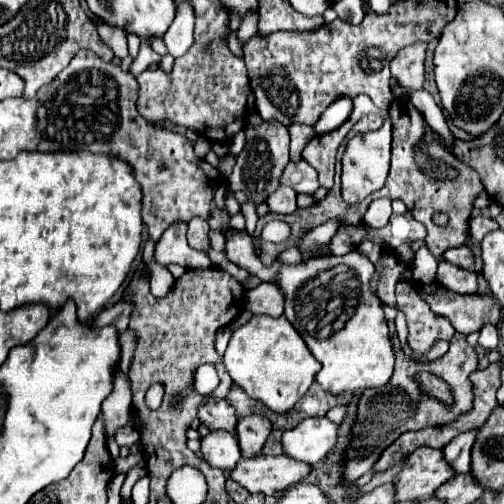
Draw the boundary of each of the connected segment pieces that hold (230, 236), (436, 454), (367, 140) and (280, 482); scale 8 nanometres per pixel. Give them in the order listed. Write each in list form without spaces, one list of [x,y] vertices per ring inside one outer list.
[[[227,230],[227,256],[237,266],[249,270],[263,282],[277,282],[277,286],[285,294],[285,316],[295,326],[295,330],[301,334],[313,356],[323,364],[321,370],[315,374],[315,380],[331,394],[341,392],[361,392],[365,388],[377,388],[385,386],[393,374],[395,354],[389,340],[389,326],[383,314],[381,300],[371,292],[371,278],[375,274],[375,266],[361,256],[357,250],[351,250],[343,256],[317,256],[303,260],[299,264],[285,264],[279,258],[271,266],[263,266],[261,260],[255,256],[255,248],[247,232]]]
[[[433,448],[415,450],[395,480],[395,502],[419,502],[433,496],[433,492],[453,478],[443,452]]]
[[[385,114],[384,117],[383,124],[379,130],[357,134],[355,138],[351,138],[347,142],[345,154],[341,159],[341,194],[347,204],[361,202],[371,192],[383,188],[383,184],[385,184],[391,162],[392,123],[388,114]]]
[[[253,456],[241,458],[233,470],[227,472],[227,478],[237,482],[249,492],[261,492],[265,496],[279,496],[293,484],[301,482],[309,474],[311,466],[303,462],[295,462],[281,456]]]

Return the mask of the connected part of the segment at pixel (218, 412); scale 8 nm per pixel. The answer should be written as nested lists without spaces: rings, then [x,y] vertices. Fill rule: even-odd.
[[[207,398],[199,406],[199,420],[209,426],[209,430],[227,430],[235,432],[237,416],[225,398]]]

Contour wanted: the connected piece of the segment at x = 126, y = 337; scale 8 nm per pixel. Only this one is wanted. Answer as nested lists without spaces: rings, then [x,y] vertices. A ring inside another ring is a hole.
[[[125,330],[121,336],[119,336],[119,344],[121,344],[121,370],[127,372],[129,370],[129,364],[131,364],[131,358],[133,358],[133,352],[135,352],[135,334],[131,330]]]

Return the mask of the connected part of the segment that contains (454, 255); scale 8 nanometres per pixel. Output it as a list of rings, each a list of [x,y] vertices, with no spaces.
[[[467,246],[447,250],[447,254],[443,254],[443,260],[451,262],[451,264],[455,264],[455,266],[461,266],[461,268],[473,268],[473,262],[475,262],[473,252],[471,252],[471,248],[467,248]]]

